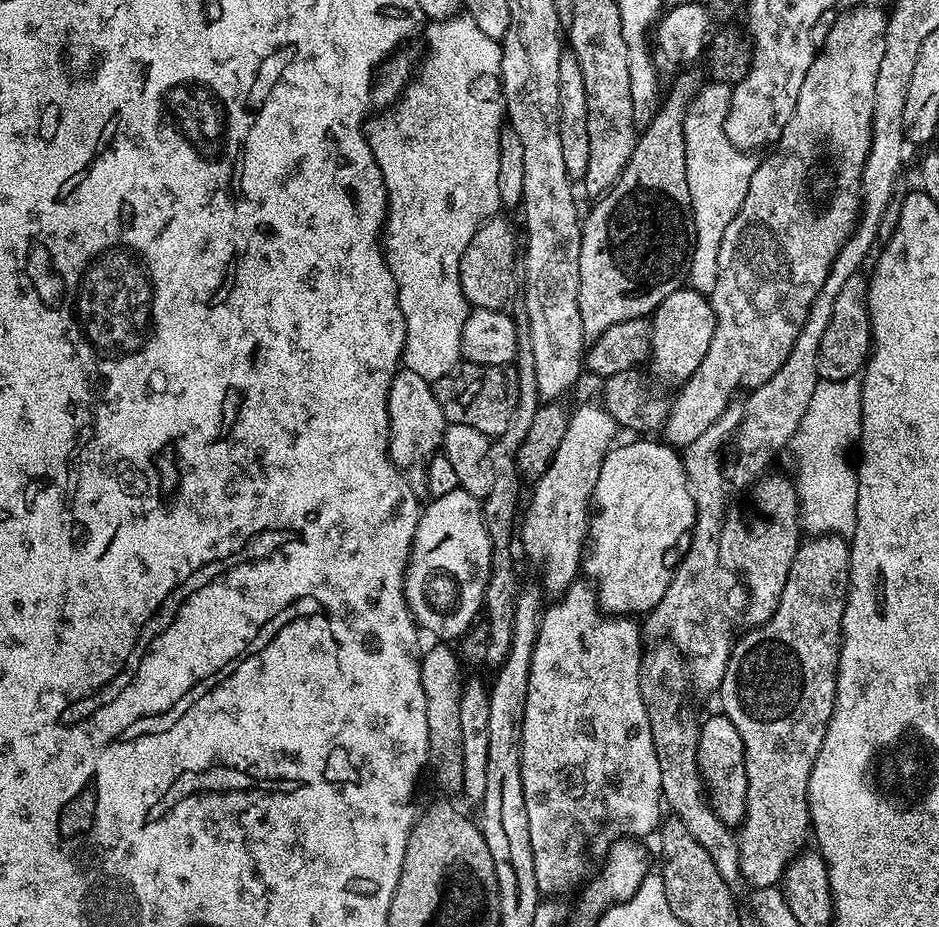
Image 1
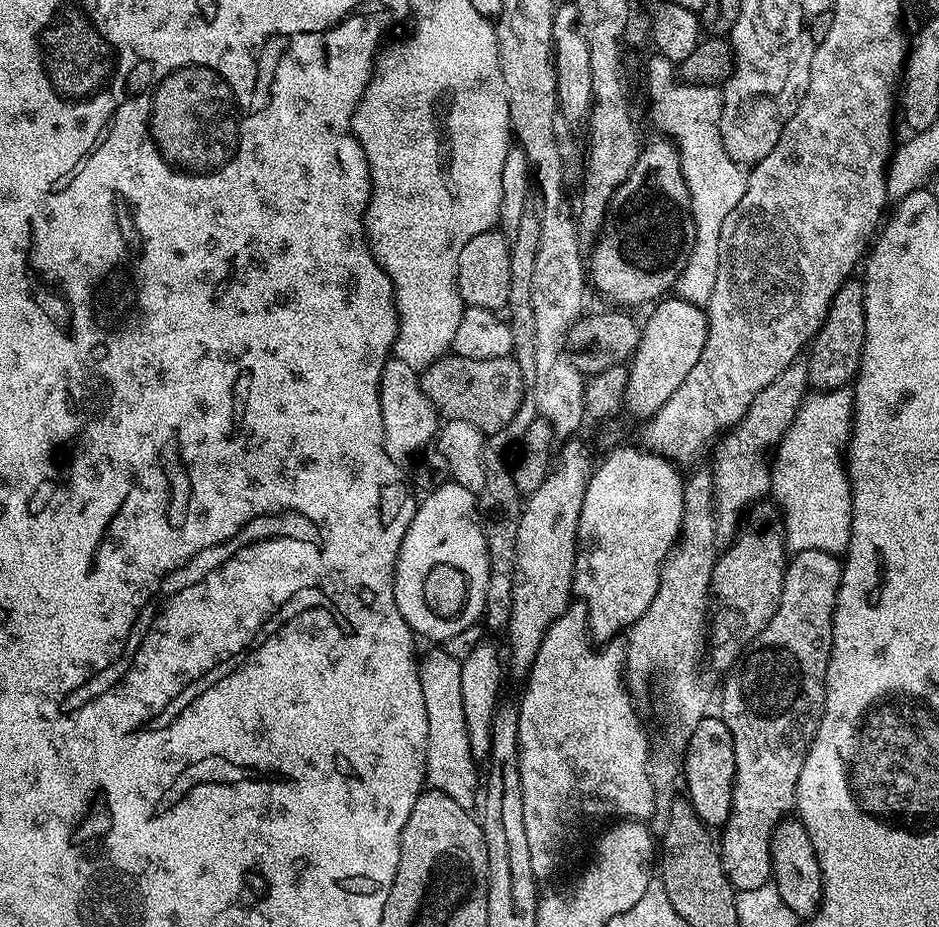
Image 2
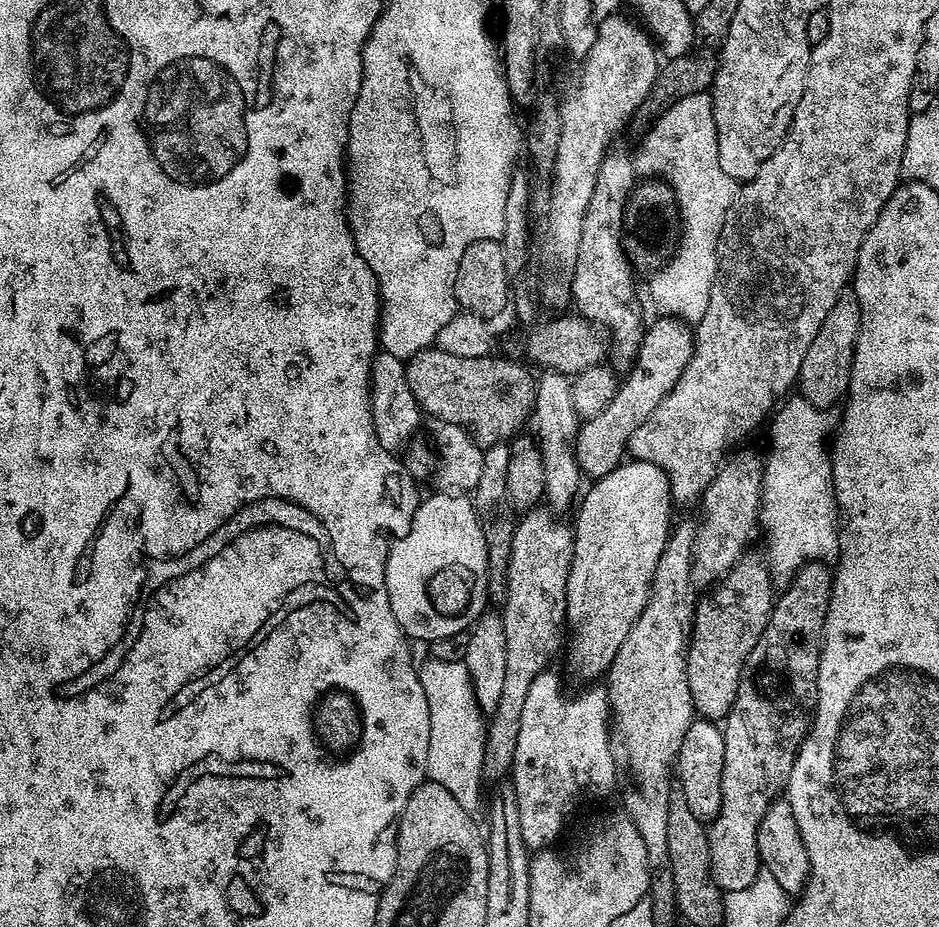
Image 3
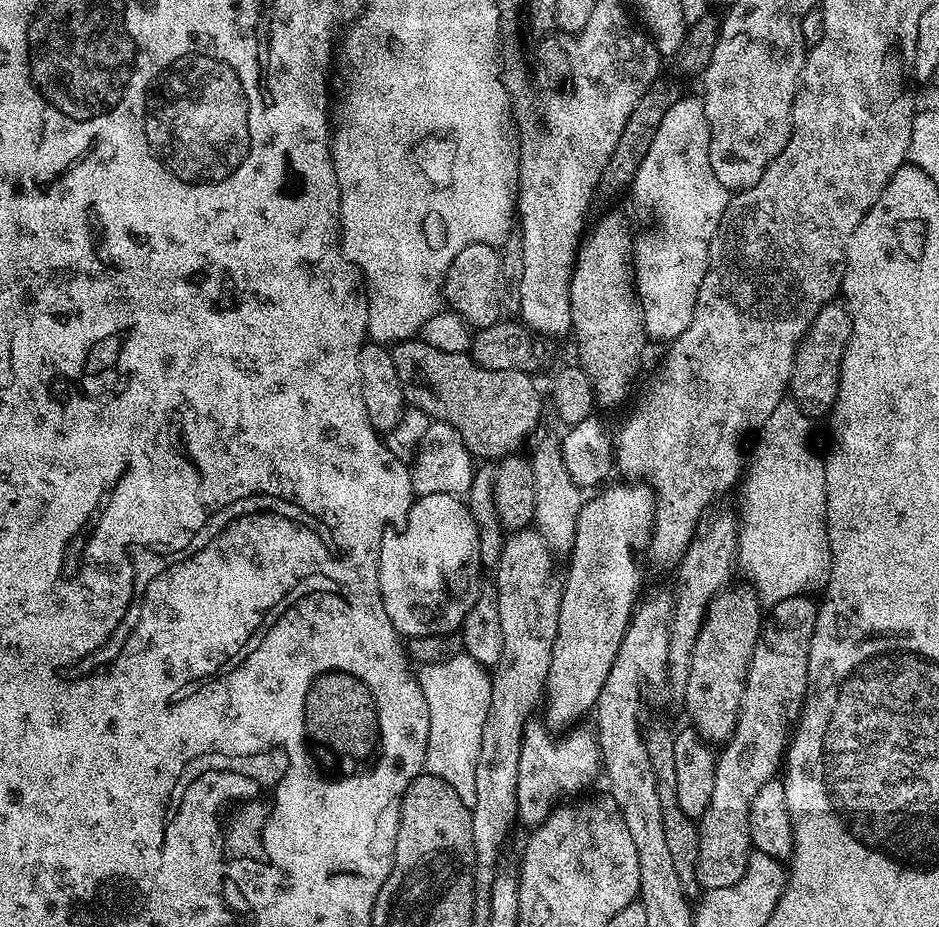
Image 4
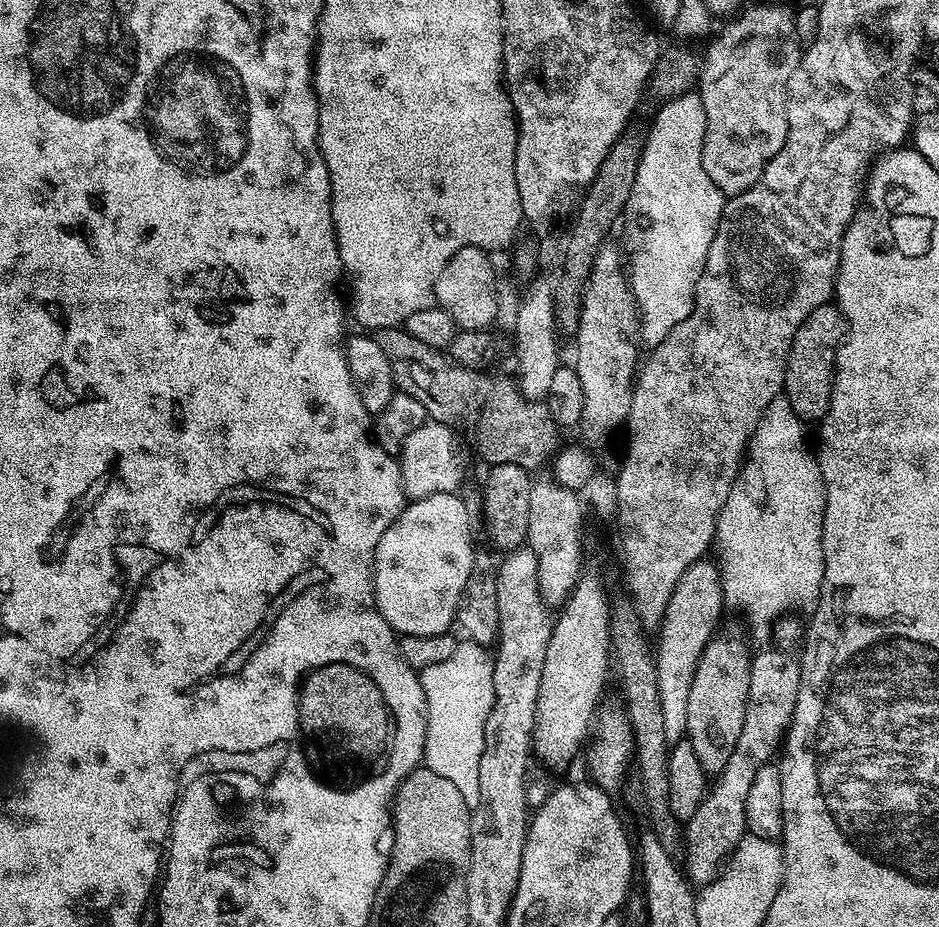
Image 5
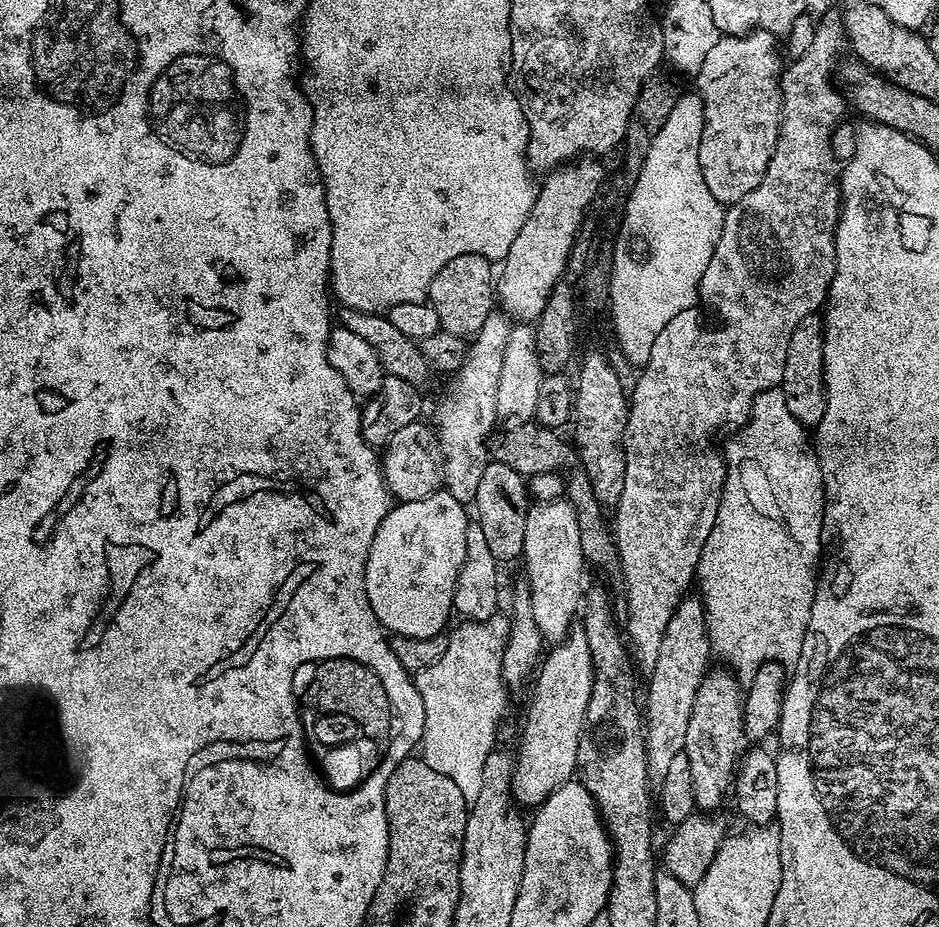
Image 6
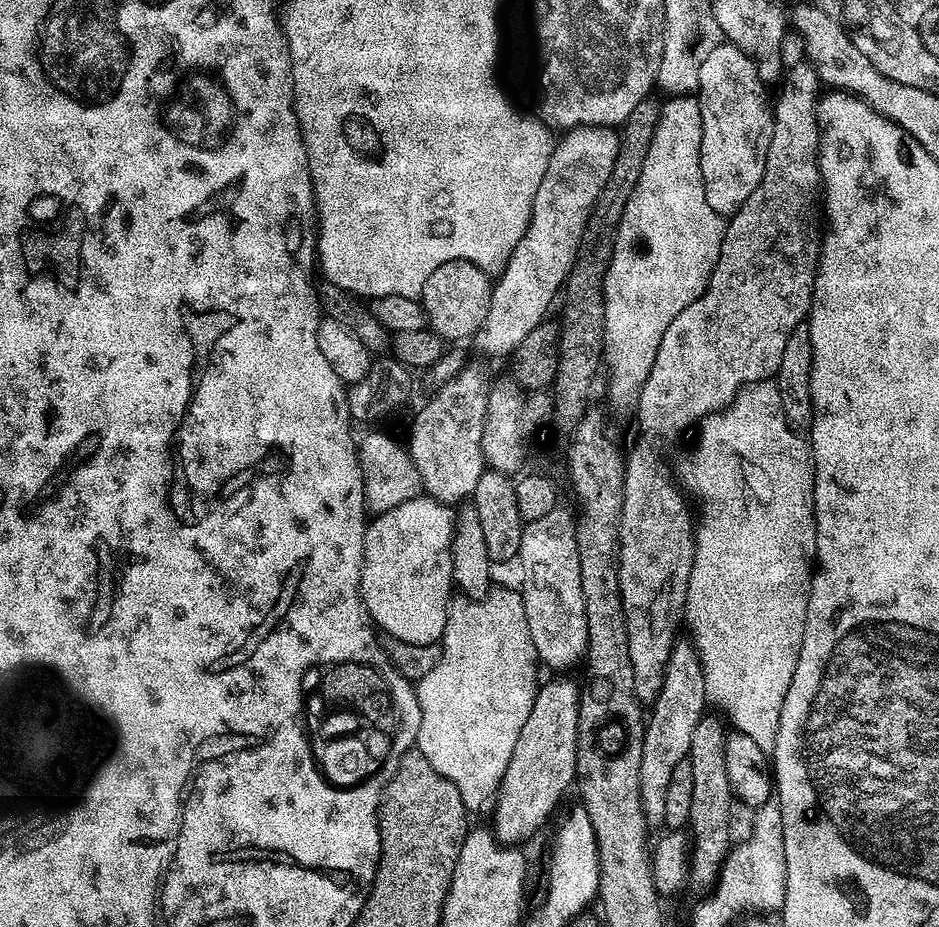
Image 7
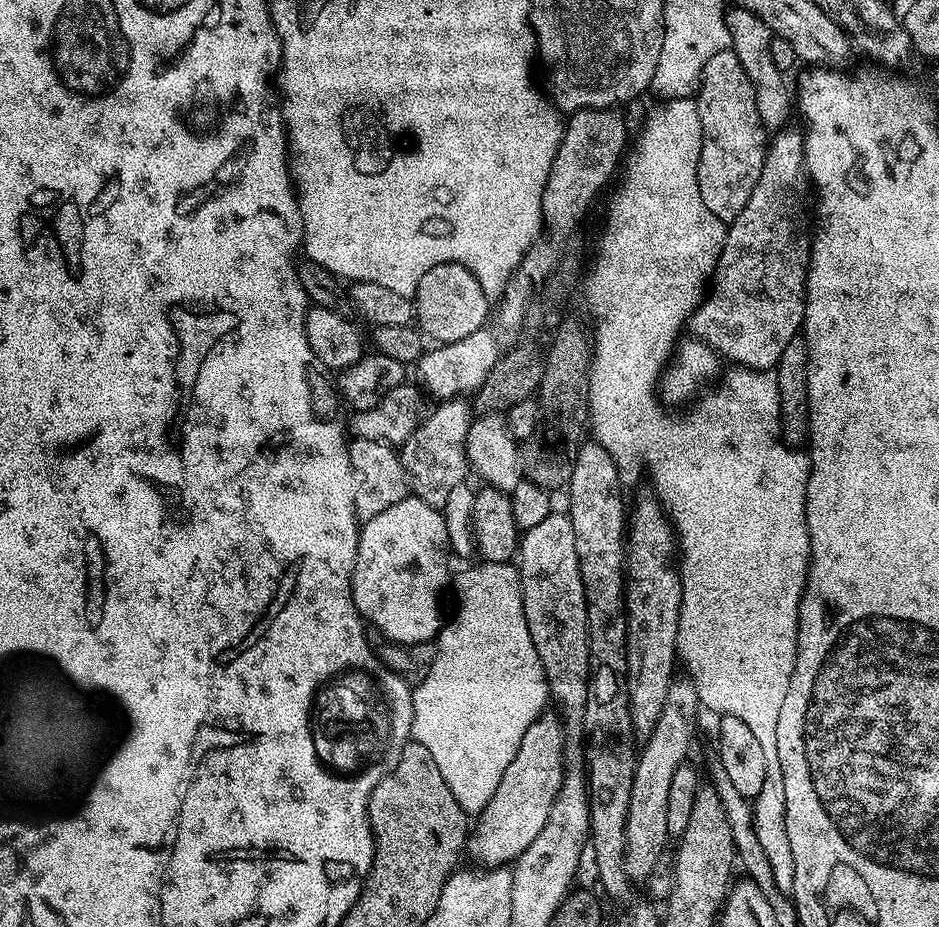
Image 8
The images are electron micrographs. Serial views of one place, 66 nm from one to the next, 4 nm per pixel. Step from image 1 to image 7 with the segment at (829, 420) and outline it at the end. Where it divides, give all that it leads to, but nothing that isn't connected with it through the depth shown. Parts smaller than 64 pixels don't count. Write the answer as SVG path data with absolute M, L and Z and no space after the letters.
M775 379L759 380L753 384L745 384L735 398L721 412L712 412L704 417L698 425L700 433L696 436L696 445L677 464L674 464L674 476L683 489L691 496L701 500L698 519L695 521L696 545L694 560L690 570L690 582L686 590L688 601L684 604L683 623L688 624L690 643L696 649L702 674L704 675L704 695L709 705L717 704L719 711L733 724L737 731L754 738L754 743L764 752L771 754L776 748L776 731L780 725L782 702L786 698L786 690L790 690L790 682L794 678L794 670L798 666L798 654L802 650L802 638L806 630L806 606L808 592L812 588L812 574L816 559L816 519L814 518L814 474L816 463L812 461L812 450L807 439L804 440L799 431L788 423L782 410L782 394L778 394Z

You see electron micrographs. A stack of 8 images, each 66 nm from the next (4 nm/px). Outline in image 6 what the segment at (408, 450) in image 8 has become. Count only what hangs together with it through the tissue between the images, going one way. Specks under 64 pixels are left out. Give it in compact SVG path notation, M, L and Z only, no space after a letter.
M503 310L490 313L476 335L471 337L467 356L460 368L451 373L449 380L452 381L444 397L436 404L434 444L442 465L442 484L447 492L465 506L475 501L482 470L486 470L490 463L490 437L498 423L498 374L502 372L502 354L506 354L506 342L510 342L513 326L513 319Z

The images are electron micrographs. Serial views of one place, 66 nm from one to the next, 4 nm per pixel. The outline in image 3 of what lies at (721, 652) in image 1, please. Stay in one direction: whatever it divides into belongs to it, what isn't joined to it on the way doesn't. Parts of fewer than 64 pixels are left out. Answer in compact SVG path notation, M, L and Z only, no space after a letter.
M677 523L675 528L669 535L666 546L662 550L662 558L658 558L658 566L654 566L654 578L652 579L652 594L648 597L646 606L642 610L642 614L638 614L638 622L634 622L634 626L630 626L630 634L626 634L626 642L622 642L618 654L614 654L614 662L609 666L606 673L606 687L608 690L608 711L610 713L610 731L619 755L628 763L628 768L632 771L632 780L636 783L636 792L632 792L624 800L622 805L623 811L634 822L634 826L638 826L638 834L642 834L642 843L646 845L646 854L648 855L649 869L657 870L662 868L663 872L656 872L654 879L650 885L650 899L657 909L673 907L674 882L671 880L671 874L668 870L668 854L666 844L666 814L667 802L670 800L670 792L674 785L674 768L676 763L676 755L678 754L678 746L682 746L682 734L686 734L686 730L691 726L694 719L694 709L692 706L692 695L690 694L690 686L686 678L686 666L688 665L688 641L692 630L692 617L696 614L696 601L698 599L697 589L692 582L692 544L696 540L697 525Z

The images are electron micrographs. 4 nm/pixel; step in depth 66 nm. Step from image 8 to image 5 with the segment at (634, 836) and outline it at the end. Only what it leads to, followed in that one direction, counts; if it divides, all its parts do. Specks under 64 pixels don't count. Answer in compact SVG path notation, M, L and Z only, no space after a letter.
M712 558L694 562L694 566L690 566L686 574L682 574L682 578L678 578L678 586L674 586L674 594L670 594L666 614L658 625L660 641L654 644L662 730L666 730L666 738L670 742L685 739L688 731L686 706L690 699L690 682L694 682L698 658L702 658L702 650L706 650L709 640L717 631L716 619L725 608L724 591L720 586L720 570L717 561Z

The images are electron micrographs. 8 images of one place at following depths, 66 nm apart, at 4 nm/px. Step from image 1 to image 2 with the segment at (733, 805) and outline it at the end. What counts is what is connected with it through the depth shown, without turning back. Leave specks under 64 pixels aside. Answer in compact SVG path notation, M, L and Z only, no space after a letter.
M709 714L694 726L682 753L682 788L685 788L686 799L692 804L694 814L709 829L723 829L724 823L730 818L732 809L732 795L736 785L736 771L734 770L734 738L730 738L730 730L726 722L716 714Z

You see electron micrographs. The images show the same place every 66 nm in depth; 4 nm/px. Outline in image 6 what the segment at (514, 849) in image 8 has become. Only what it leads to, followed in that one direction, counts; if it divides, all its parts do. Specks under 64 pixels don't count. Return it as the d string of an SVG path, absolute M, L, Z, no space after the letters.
M573 627L563 640L553 643L551 648L535 673L531 685L532 701L524 716L524 729L520 732L520 749L514 752L512 798L520 806L539 806L543 800L550 798L554 790L558 790L558 786L573 779L578 738L584 729L586 706L590 706L594 686L594 666L583 627Z

